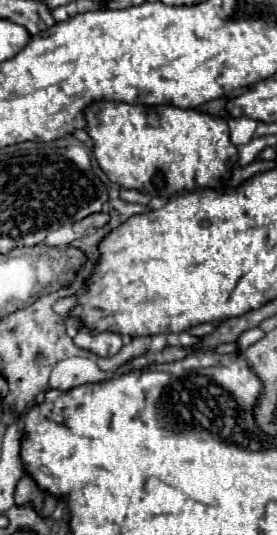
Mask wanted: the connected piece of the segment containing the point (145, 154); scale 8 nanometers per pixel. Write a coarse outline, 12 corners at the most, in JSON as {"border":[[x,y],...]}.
{"border":[[116,101],[86,113],[112,183],[172,197],[238,161],[222,117]]}

